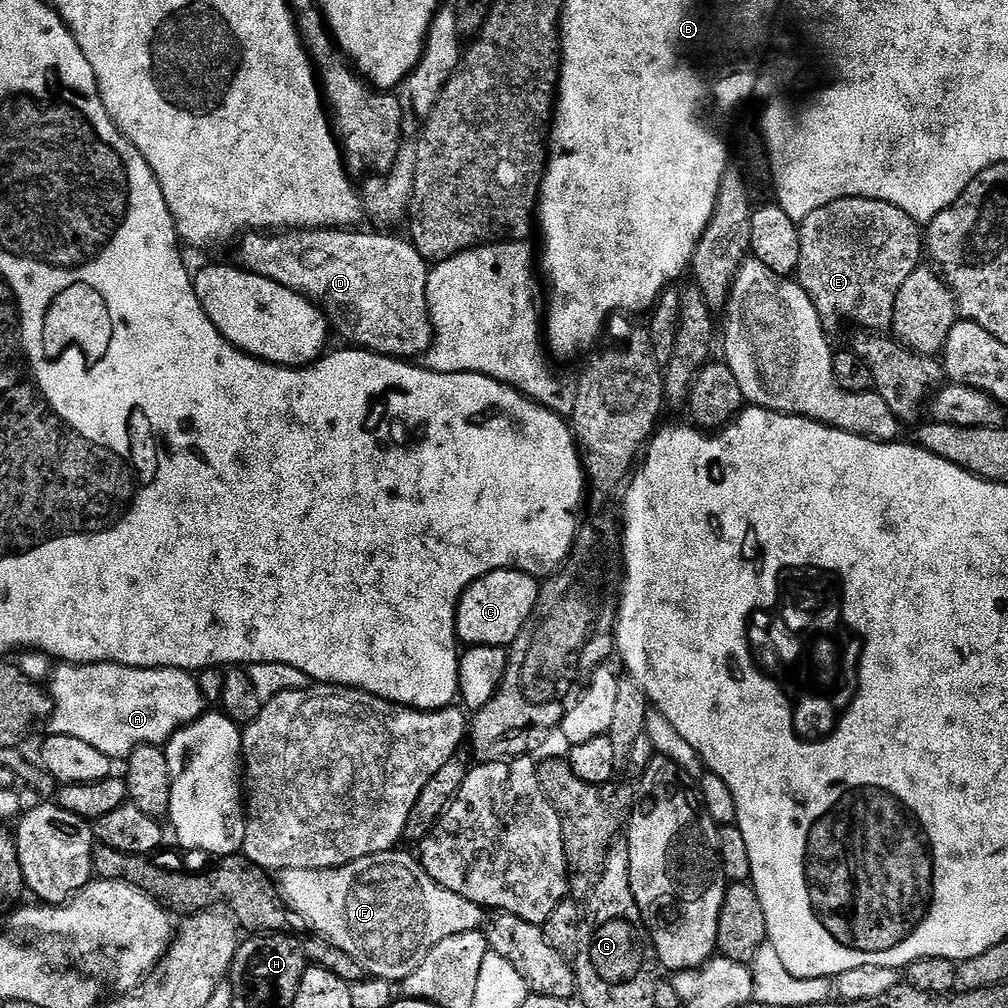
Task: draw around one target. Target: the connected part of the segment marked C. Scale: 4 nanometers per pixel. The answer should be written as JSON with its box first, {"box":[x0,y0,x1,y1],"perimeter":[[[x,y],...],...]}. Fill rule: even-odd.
{"box":[456,568,541,648],"perimeter":[[[503,568],[478,578],[464,591],[460,604],[456,607],[457,641],[464,646],[498,646],[499,648],[510,646],[532,617],[534,606],[540,600],[540,590],[541,585],[537,577],[528,576],[525,572],[517,572],[515,568]]]}

